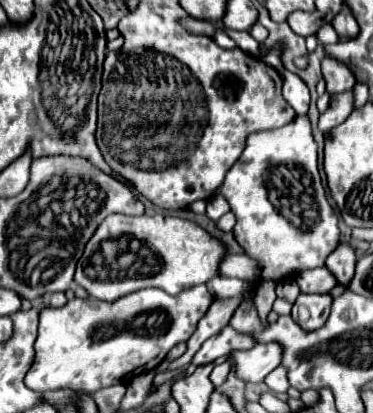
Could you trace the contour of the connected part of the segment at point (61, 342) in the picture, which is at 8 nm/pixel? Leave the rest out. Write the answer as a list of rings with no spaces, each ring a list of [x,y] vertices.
[[[198,285],[194,289],[186,289],[174,297],[162,293],[162,289],[140,289],[118,301],[106,303],[94,297],[88,299],[70,299],[64,307],[44,307],[40,311],[38,323],[38,339],[36,339],[36,359],[32,369],[26,375],[26,387],[32,391],[56,391],[56,389],[72,389],[72,391],[88,391],[94,393],[102,387],[110,387],[116,383],[128,383],[132,377],[146,373],[160,365],[168,351],[188,341],[194,333],[198,321],[212,305],[214,297],[208,293],[206,285]]]

